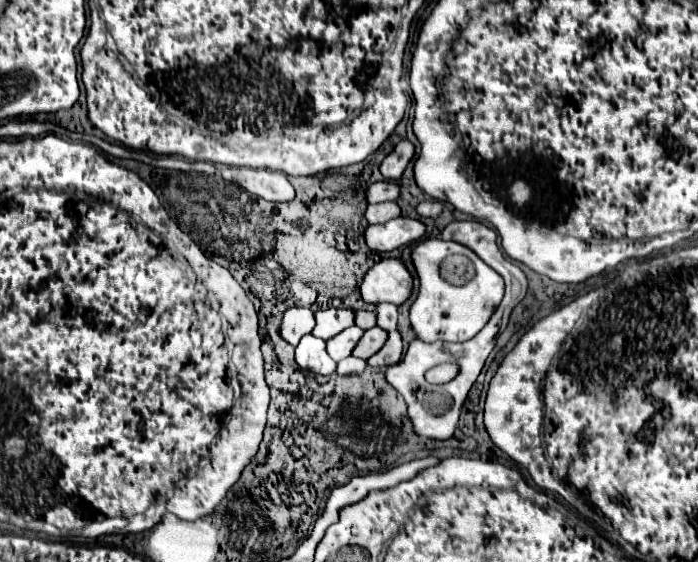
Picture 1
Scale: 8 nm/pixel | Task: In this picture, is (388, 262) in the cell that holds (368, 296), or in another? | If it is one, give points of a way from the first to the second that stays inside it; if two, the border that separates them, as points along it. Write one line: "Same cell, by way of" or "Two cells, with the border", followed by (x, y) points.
Same cell, by way of (371, 279)

